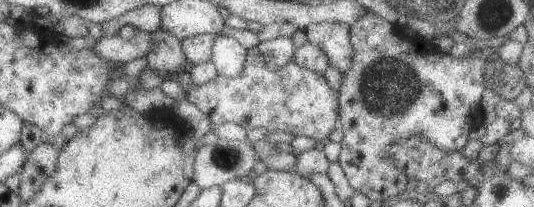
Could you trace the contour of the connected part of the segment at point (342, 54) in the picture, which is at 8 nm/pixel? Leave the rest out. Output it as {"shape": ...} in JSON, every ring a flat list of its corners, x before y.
{"shape":[[337,21,311,23,305,28,309,43,320,46,331,65,342,74,350,69,354,50,350,41,350,25]]}

